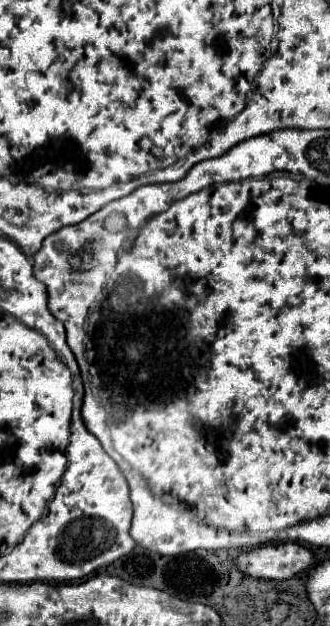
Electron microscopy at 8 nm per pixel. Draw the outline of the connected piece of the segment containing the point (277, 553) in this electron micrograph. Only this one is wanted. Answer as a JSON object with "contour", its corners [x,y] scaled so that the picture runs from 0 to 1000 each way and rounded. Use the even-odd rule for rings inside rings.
{"contour":[[[900,867],[803,871],[718,890],[718,906],[730,915],[797,925],[876,925],[948,903],[948,883]]]}

